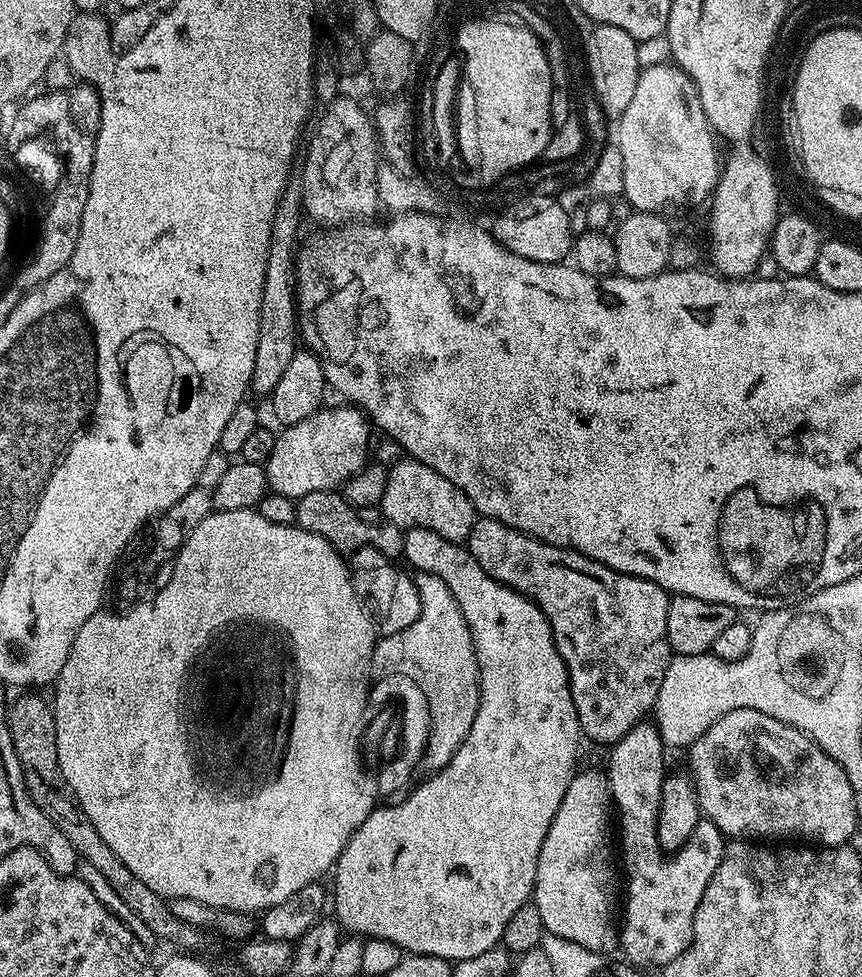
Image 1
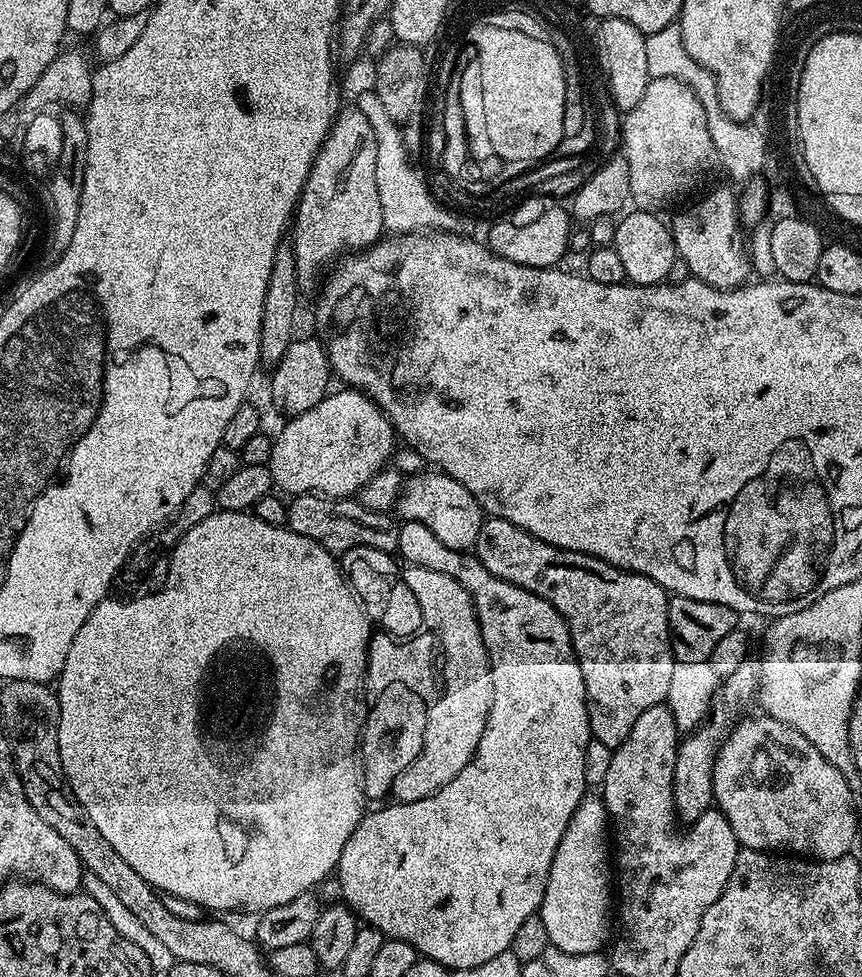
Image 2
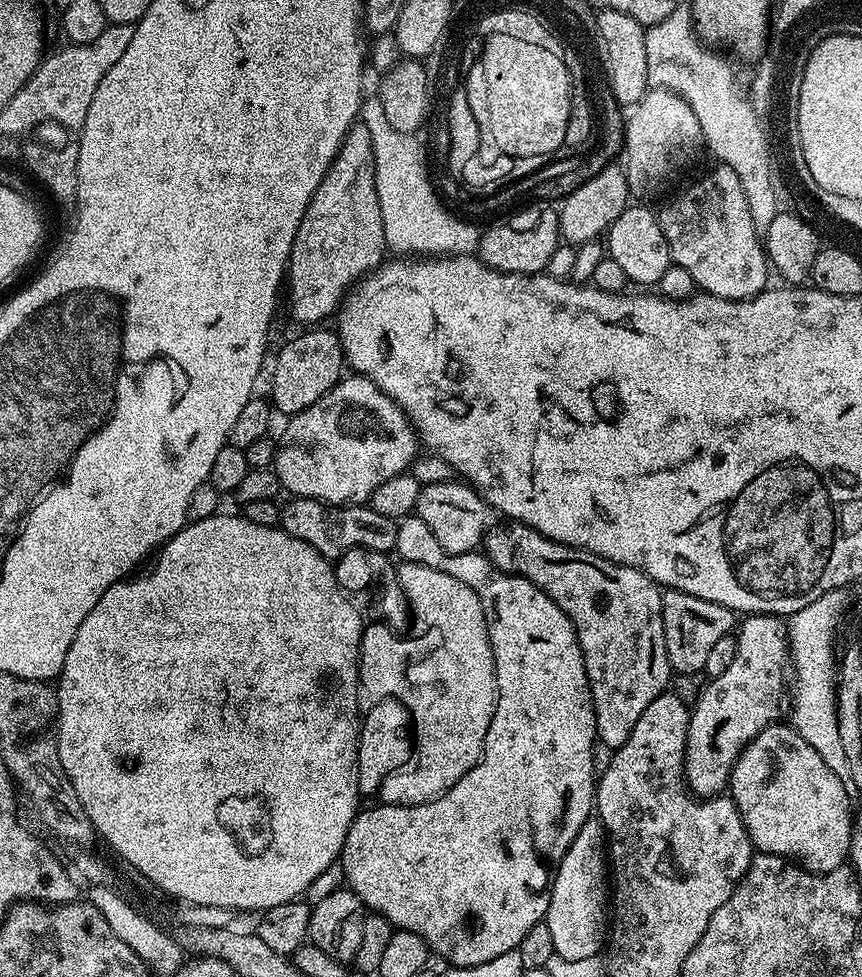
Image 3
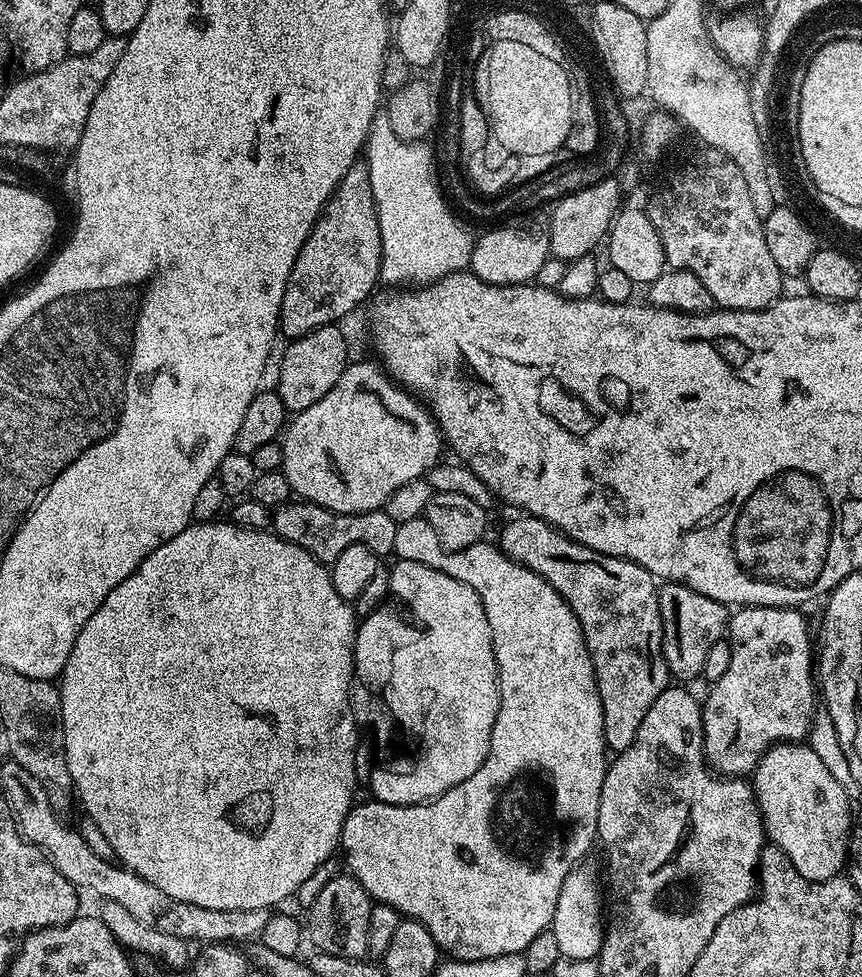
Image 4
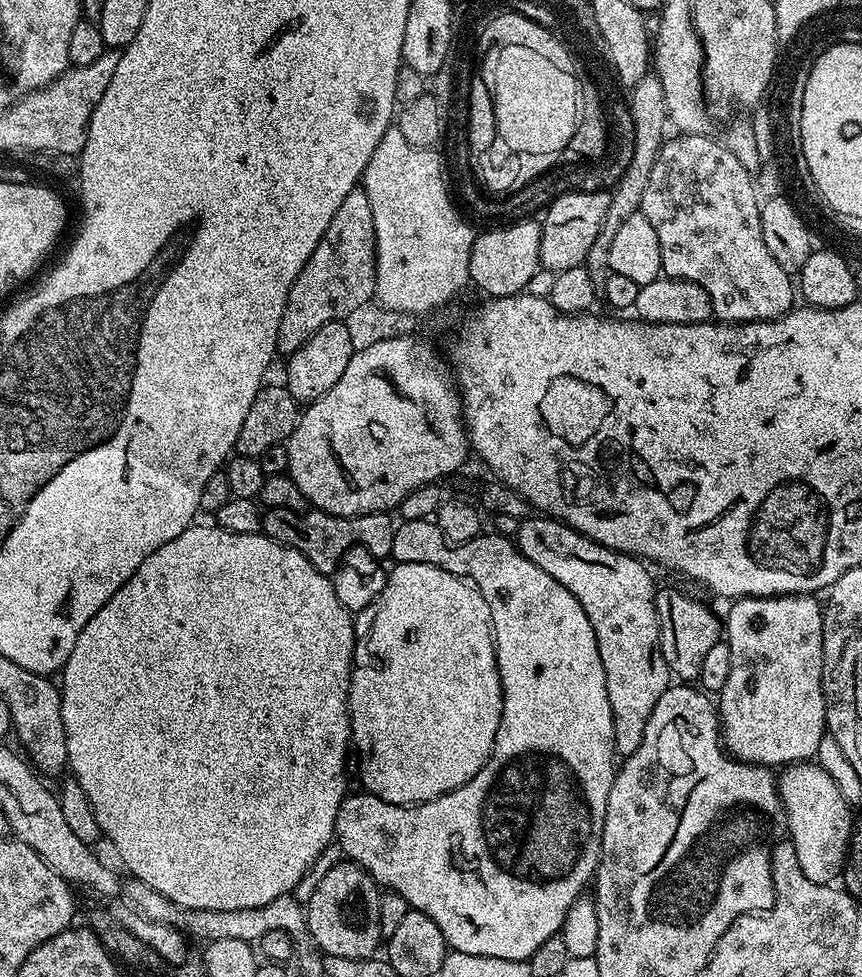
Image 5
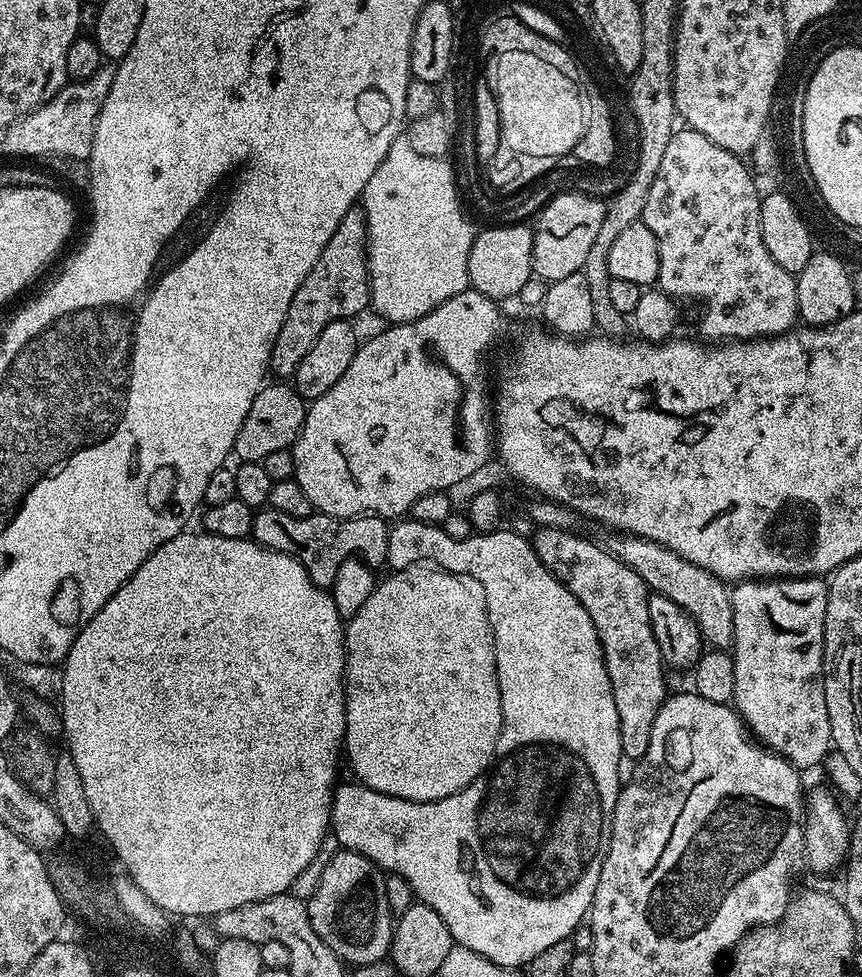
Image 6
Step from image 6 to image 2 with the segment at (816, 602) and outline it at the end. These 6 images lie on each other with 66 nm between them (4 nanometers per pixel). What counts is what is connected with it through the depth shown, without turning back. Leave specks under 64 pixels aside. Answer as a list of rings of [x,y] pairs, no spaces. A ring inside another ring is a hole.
[[[752,658],[744,660],[742,666],[738,666],[738,670],[734,670],[734,674],[723,677],[704,723],[699,728],[687,733],[679,741],[674,762],[672,789],[674,790],[674,806],[677,817],[685,825],[694,823],[703,812],[709,811],[713,807],[712,773],[716,771],[717,759],[730,733],[737,727],[741,717],[745,715],[744,707],[751,702],[752,695],[754,695],[754,700],[760,688],[760,668],[757,661],[755,664],[754,660]]]

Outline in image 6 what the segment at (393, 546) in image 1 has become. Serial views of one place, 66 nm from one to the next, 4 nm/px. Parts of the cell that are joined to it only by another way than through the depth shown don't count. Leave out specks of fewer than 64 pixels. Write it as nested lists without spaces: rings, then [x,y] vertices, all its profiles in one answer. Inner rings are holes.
[[[265,506],[253,515],[251,539],[264,548],[294,557],[319,588],[328,590],[342,562],[359,558],[365,564],[387,565],[389,531],[389,521],[375,514],[338,518],[313,511],[306,518],[290,518],[290,514],[282,514],[282,510]]]

